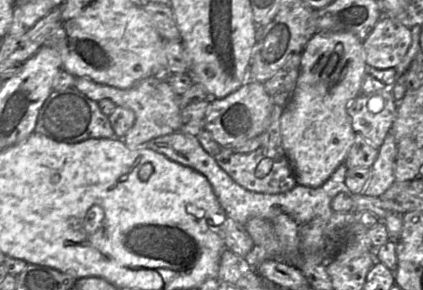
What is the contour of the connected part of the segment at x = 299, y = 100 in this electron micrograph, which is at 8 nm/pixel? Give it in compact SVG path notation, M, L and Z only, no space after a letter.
M317 31L301 53L301 69L295 90L280 120L283 147L299 185L317 188L323 185L336 168L344 163L356 132L348 114L348 104L358 96L367 64L363 41L351 33Z

